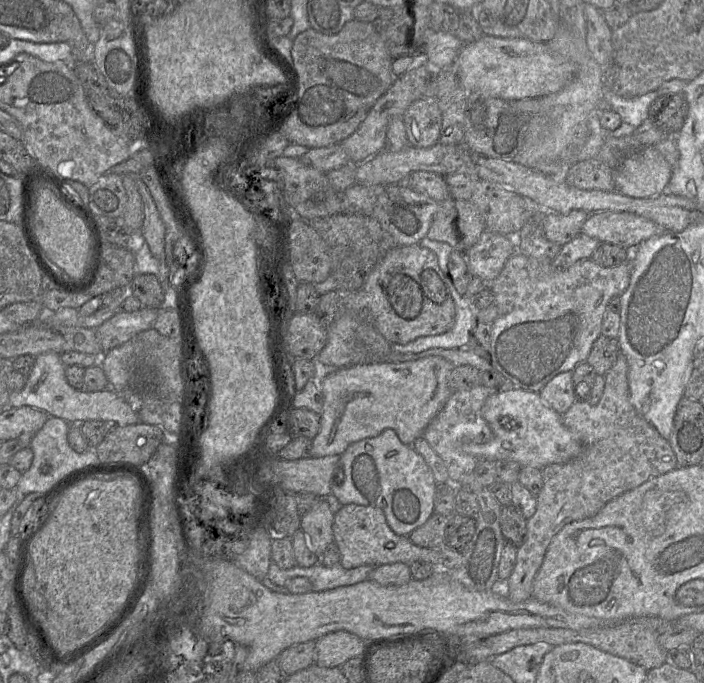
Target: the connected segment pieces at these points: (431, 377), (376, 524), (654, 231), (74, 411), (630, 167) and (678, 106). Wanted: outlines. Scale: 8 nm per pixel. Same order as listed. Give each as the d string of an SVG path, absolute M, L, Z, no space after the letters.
M438 356L338 370L320 368L324 405L320 431L312 440L312 457L341 455L351 444L379 436L386 429L394 430L403 444L412 446L453 393L449 377L454 368L451 362Z
M346 504L334 514L332 524L334 543L341 553L341 565L345 569L353 569L362 565L374 567L402 562L411 565L413 562L429 562L440 567L440 549L424 548L413 544L408 536L399 536L387 523L382 509L375 506Z
M623 211L590 214L582 227L582 234L627 249L636 249L642 242L664 232L653 221Z
M48 352L36 357L35 365L24 389L20 392L11 392L8 407L20 408L29 406L41 409L50 417L57 417L76 424L79 427L86 421L100 420L112 426L128 426L140 421L139 414L132 406L112 388L102 391L90 392L73 388L66 379L66 366L61 360L61 355Z
M645 147L627 157L614 171L616 191L633 198L666 193L673 173L671 164L655 147Z
M684 94L664 95L649 107L649 119L667 136L676 137L685 124L688 112Z

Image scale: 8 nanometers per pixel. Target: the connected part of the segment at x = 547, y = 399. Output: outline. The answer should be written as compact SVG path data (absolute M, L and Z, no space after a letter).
M573 371L562 372L551 379L539 392L543 403L561 415L577 400L572 377Z

